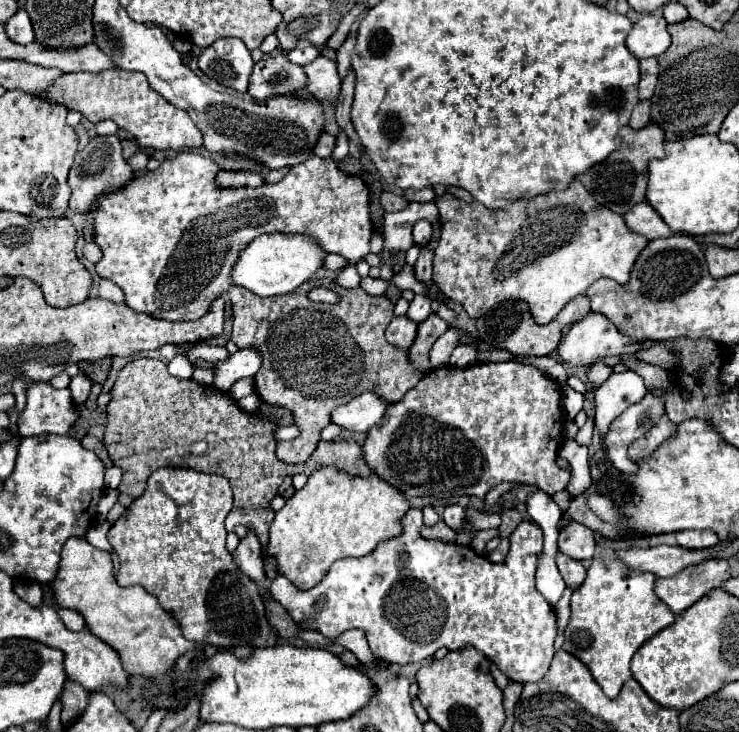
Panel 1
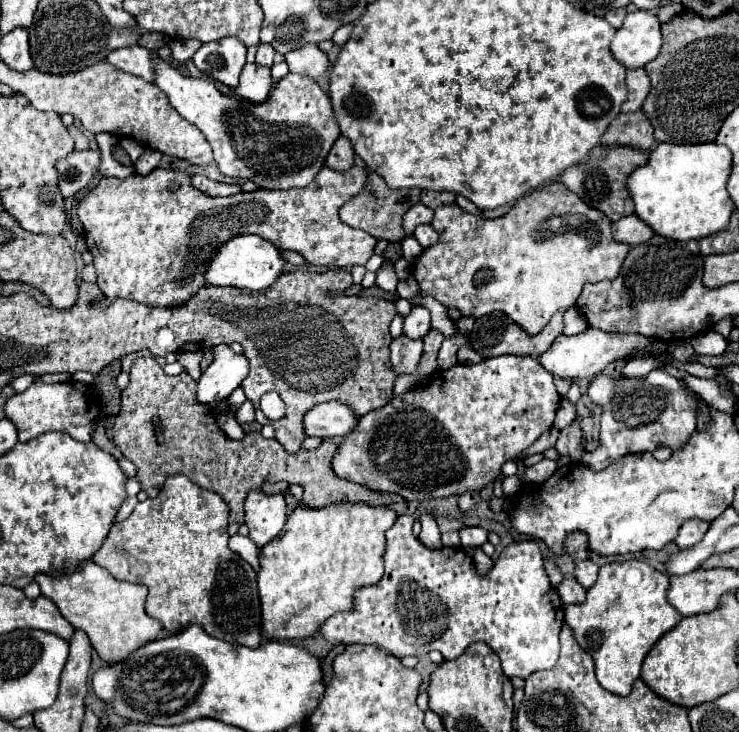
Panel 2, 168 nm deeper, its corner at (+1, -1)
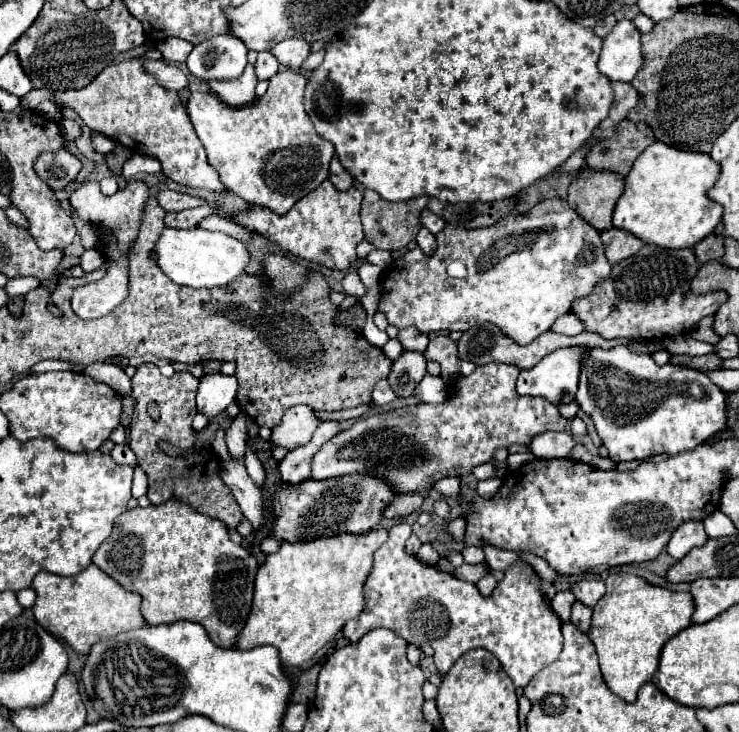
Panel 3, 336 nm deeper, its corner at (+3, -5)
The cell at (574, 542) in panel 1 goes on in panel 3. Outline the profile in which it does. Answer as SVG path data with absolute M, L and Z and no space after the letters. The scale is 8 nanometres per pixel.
M588 579L588 581L576 583L572 587L572 593L576 595L576 599L590 609L594 607L594 603L598 603L598 599L600 599L600 595L604 595L604 591L606 591L606 587L604 587L602 579Z

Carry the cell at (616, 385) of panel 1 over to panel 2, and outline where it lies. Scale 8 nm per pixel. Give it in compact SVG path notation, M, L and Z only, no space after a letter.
M630 359L624 369L620 371L622 377L628 377L630 379L636 379L636 377L646 377L652 369L658 367L658 361L656 359Z

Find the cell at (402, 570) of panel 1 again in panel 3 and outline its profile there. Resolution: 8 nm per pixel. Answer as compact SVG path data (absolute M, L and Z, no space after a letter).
M398 523L390 529L388 541L374 553L374 565L368 573L368 579L364 583L364 611L356 621L348 621L344 625L344 637L348 637L352 643L356 643L362 635L376 627L386 627L398 633L408 643L414 643L418 647L430 645L434 649L434 663L440 675L446 675L450 667L470 649L488 649L496 655L496 659L502 663L502 669L508 673L508 677L514 681L516 687L526 687L530 679L558 659L562 651L562 633L560 633L560 617L552 611L548 599L538 589L540 577L534 573L532 567L526 563L512 565L504 579L498 583L494 593L490 597L482 597L474 583L456 579L450 573L438 571L432 565L424 565L412 555L406 555L404 543L412 535L412 529L408 523Z

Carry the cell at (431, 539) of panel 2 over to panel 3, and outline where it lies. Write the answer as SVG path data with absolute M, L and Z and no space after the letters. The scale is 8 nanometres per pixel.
M424 543L422 547L420 547L420 551L418 551L418 555L416 555L422 563L426 563L426 565L436 565L438 563L438 553L434 551L434 547L430 545L430 543Z

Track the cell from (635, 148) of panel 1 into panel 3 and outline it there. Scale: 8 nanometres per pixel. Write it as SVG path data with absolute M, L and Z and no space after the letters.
M582 169L570 183L568 205L594 229L612 229L612 211L624 191L624 179L610 171Z

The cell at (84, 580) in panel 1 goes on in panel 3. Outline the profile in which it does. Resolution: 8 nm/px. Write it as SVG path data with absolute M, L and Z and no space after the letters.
M96 565L86 567L74 577L38 573L32 581L32 589L36 591L36 601L32 605L36 621L54 637L64 639L74 651L82 655L86 655L90 647L98 641L144 625L140 613L140 595L122 589L120 583L116 583Z

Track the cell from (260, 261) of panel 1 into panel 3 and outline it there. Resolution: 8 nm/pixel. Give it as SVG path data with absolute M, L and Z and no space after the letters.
M164 227L160 233L160 239L154 245L154 259L158 267L172 279L176 285L186 287L224 287L230 281L234 281L240 273L244 273L248 265L248 251L246 247L224 233L206 231L200 227L194 229L176 229L176 227Z

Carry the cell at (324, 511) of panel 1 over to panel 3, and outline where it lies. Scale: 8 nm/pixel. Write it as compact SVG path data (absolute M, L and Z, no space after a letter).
M374 529L368 535L342 533L314 541L300 541L294 545L282 541L278 553L268 555L266 563L260 565L256 573L252 611L248 615L244 631L240 631L240 639L236 639L236 647L254 649L260 645L272 645L278 649L284 669L300 667L302 663L310 661L322 647L326 647L336 637L336 633L344 627L346 621L356 619L364 609L364 579L372 569L374 551L386 539L386 529Z

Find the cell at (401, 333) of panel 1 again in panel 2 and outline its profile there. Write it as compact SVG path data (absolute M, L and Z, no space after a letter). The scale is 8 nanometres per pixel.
M400 335L390 343L390 363L396 373L414 373L422 357L422 339L406 339Z

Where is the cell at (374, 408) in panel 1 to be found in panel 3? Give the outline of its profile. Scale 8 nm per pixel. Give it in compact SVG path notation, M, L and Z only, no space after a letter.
M296 405L284 413L278 427L272 429L268 441L274 447L286 447L288 451L292 451L310 441L318 423L320 421L316 419L314 411L308 405Z

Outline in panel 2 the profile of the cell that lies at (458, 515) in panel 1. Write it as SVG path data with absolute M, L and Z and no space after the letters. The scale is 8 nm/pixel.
M462 527L458 531L460 535L460 543L464 549L472 549L472 547L478 547L478 545L484 545L488 539L488 531L482 529L482 527Z

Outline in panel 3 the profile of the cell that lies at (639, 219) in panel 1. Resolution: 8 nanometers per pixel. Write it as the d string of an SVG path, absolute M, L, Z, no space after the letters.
M610 229L602 233L602 245L604 245L604 255L608 259L610 265L620 263L622 259L634 255L644 243L630 235L628 231L620 231L620 229Z

